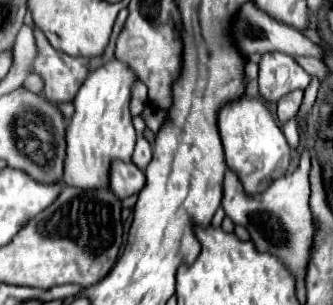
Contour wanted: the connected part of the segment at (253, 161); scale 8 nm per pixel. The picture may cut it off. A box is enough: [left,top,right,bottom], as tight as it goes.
[218,96,290,194]

